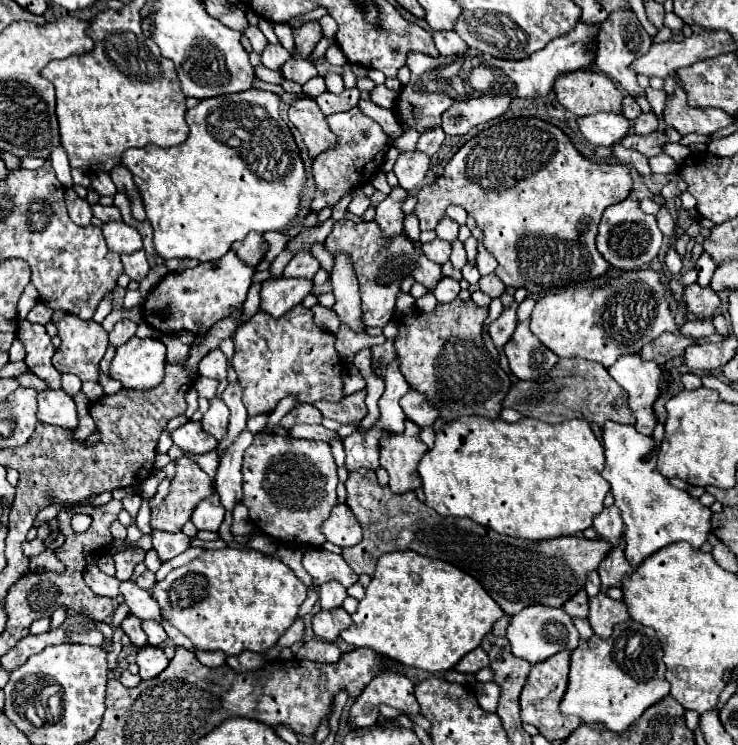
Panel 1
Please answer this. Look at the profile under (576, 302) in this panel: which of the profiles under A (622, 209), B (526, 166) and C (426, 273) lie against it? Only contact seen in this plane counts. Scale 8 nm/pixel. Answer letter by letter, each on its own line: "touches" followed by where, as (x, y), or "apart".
A: touches (635, 269)
B: touches (561, 288)
C: apart

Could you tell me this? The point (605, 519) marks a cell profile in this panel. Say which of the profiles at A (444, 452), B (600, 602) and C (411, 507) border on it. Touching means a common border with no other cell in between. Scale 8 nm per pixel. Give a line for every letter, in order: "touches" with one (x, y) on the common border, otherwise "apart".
A: touches (597, 514)
B: apart
C: touches (605, 540)

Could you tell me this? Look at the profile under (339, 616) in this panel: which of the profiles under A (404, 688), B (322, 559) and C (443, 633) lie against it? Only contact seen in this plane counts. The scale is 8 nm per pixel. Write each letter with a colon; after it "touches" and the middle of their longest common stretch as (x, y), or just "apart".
A: apart
B: apart
C: touches (346, 626)

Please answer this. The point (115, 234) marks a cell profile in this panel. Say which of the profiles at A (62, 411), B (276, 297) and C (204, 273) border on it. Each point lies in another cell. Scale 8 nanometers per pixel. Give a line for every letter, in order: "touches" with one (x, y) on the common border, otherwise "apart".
A: apart
B: apart
C: apart

